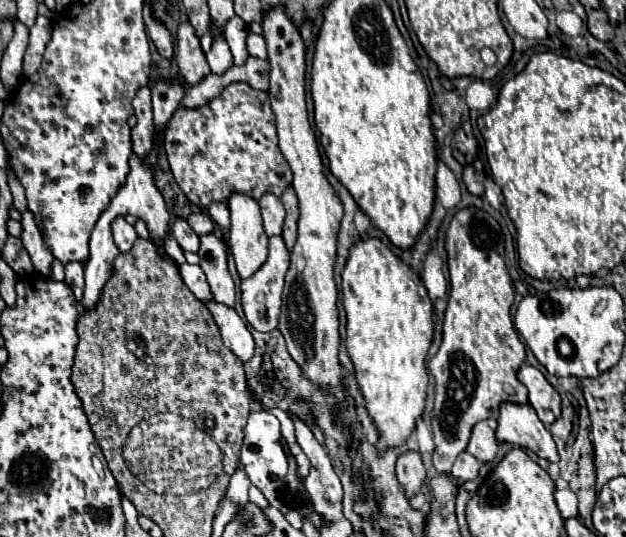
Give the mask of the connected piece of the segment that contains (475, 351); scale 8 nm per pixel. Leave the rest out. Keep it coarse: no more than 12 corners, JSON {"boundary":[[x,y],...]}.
{"boundary":[[468,207],[446,233],[450,293],[434,467],[528,403],[504,235]]}

